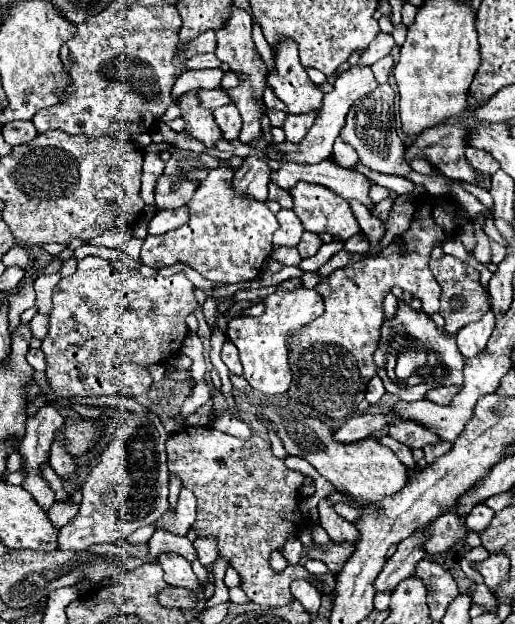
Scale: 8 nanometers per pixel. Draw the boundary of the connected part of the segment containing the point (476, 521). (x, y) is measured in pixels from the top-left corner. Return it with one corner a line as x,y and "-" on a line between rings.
479,504
465,518
465,524
473,532
483,532
491,524
491,518
493,518
493,510
489,506
485,506
485,504

